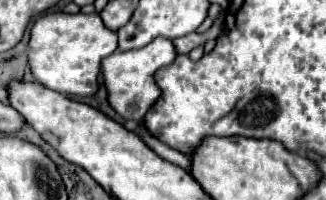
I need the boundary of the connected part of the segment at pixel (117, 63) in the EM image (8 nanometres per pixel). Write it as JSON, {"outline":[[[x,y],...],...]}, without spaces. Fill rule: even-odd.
{"outline":[[[158,37],[154,41],[150,41],[148,45],[140,47],[140,49],[132,49],[132,51],[114,51],[110,57],[106,57],[106,61],[102,61],[102,77],[104,77],[104,85],[106,85],[106,91],[108,91],[108,103],[110,107],[122,117],[122,119],[130,119],[130,121],[136,121],[138,123],[138,135],[144,139],[144,143],[148,143],[148,146],[153,149],[160,157],[166,159],[186,171],[191,169],[190,157],[172,149],[168,145],[162,143],[159,139],[150,135],[146,129],[144,129],[144,115],[146,111],[152,107],[152,103],[160,97],[160,89],[158,85],[154,83],[154,73],[156,69],[160,67],[166,67],[174,61],[176,57],[176,51],[174,51],[174,45],[172,41],[164,39],[164,37]]]}

